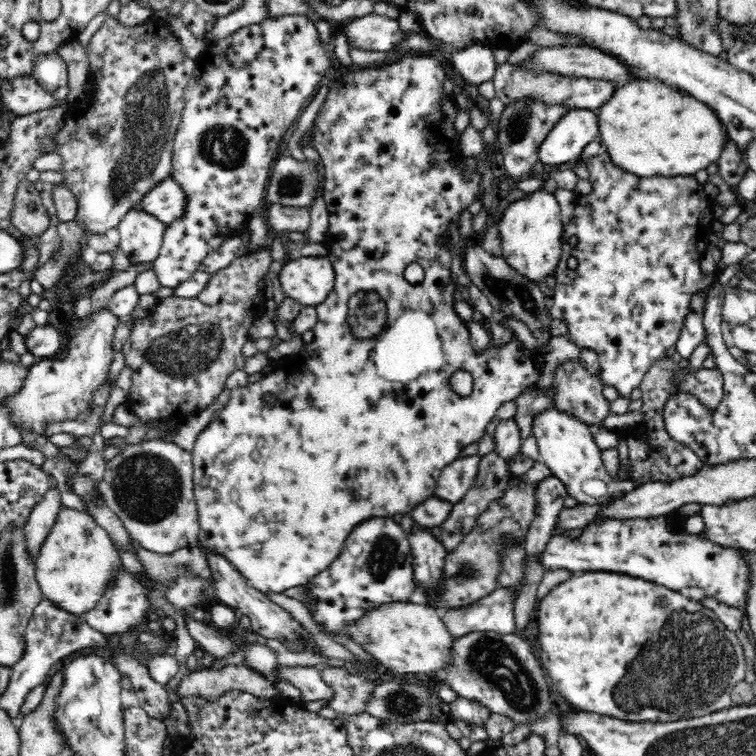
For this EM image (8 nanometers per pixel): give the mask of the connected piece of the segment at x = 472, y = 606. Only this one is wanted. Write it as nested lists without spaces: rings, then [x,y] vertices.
[[[523,582],[517,585],[496,587],[491,594],[486,594],[482,598],[465,604],[461,607],[445,609],[440,612],[440,620],[445,624],[446,630],[452,638],[458,638],[468,634],[469,632],[481,632],[493,630],[498,634],[512,634],[515,632],[515,616],[513,613],[515,600],[520,594]]]

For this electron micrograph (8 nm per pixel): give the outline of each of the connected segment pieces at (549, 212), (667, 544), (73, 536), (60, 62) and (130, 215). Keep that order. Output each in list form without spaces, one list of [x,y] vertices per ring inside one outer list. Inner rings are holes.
[[[544,185],[508,205],[497,223],[501,236],[504,260],[514,269],[535,282],[545,280],[559,263],[561,251],[562,218],[554,193]]]
[[[669,515],[658,516],[658,518],[638,518],[638,520],[604,520],[604,522],[598,522],[598,524],[588,523],[583,529],[583,533],[575,541],[570,541],[570,539],[563,537],[562,535],[554,535],[548,541],[548,544],[544,547],[542,552],[539,552],[536,556],[536,561],[538,565],[542,567],[545,572],[552,572],[552,570],[569,570],[574,574],[578,572],[586,571],[610,571],[610,572],[624,572],[624,574],[630,574],[630,576],[636,576],[636,578],[642,578],[644,580],[650,580],[656,584],[665,586],[666,588],[673,591],[684,591],[691,586],[700,586],[704,588],[706,595],[718,599],[718,601],[744,610],[745,600],[746,600],[746,587],[747,587],[747,567],[746,563],[742,561],[742,555],[739,554],[739,550],[734,547],[722,548],[705,538],[700,538],[699,534],[695,535],[676,535],[674,533],[673,520]]]
[[[60,503],[52,530],[48,533],[35,563],[35,577],[43,598],[52,600],[58,608],[72,614],[83,616],[96,608],[104,590],[110,586],[114,576],[123,570],[120,552],[108,533],[88,514]]]
[[[57,52],[40,55],[30,76],[40,87],[50,93],[67,86],[69,80],[67,64]]]
[[[132,208],[117,224],[119,249],[129,263],[153,264],[159,255],[165,224],[157,218]]]

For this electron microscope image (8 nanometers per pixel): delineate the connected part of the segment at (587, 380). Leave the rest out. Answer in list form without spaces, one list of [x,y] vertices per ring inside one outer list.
[[[568,358],[562,364],[558,364],[553,370],[550,386],[551,392],[553,392],[550,406],[554,410],[570,415],[572,419],[576,419],[590,428],[593,425],[601,424],[609,416],[610,403],[600,396],[600,386],[596,379],[595,370],[584,369],[578,360]]]

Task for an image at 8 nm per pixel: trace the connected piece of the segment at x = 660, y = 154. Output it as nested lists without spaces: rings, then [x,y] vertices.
[[[630,81],[622,84],[597,114],[600,119],[598,138],[603,142],[603,150],[610,152],[610,157],[622,171],[639,177],[694,175],[712,164],[718,165],[720,154],[729,140],[729,134],[714,109],[689,92],[657,81]]]

